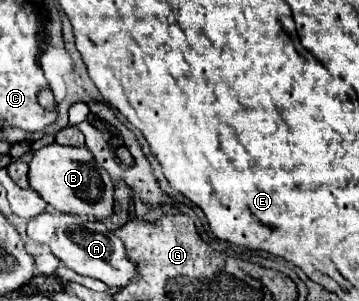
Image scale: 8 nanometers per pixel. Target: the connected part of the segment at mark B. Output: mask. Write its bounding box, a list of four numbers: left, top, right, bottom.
[28,144,114,220]

